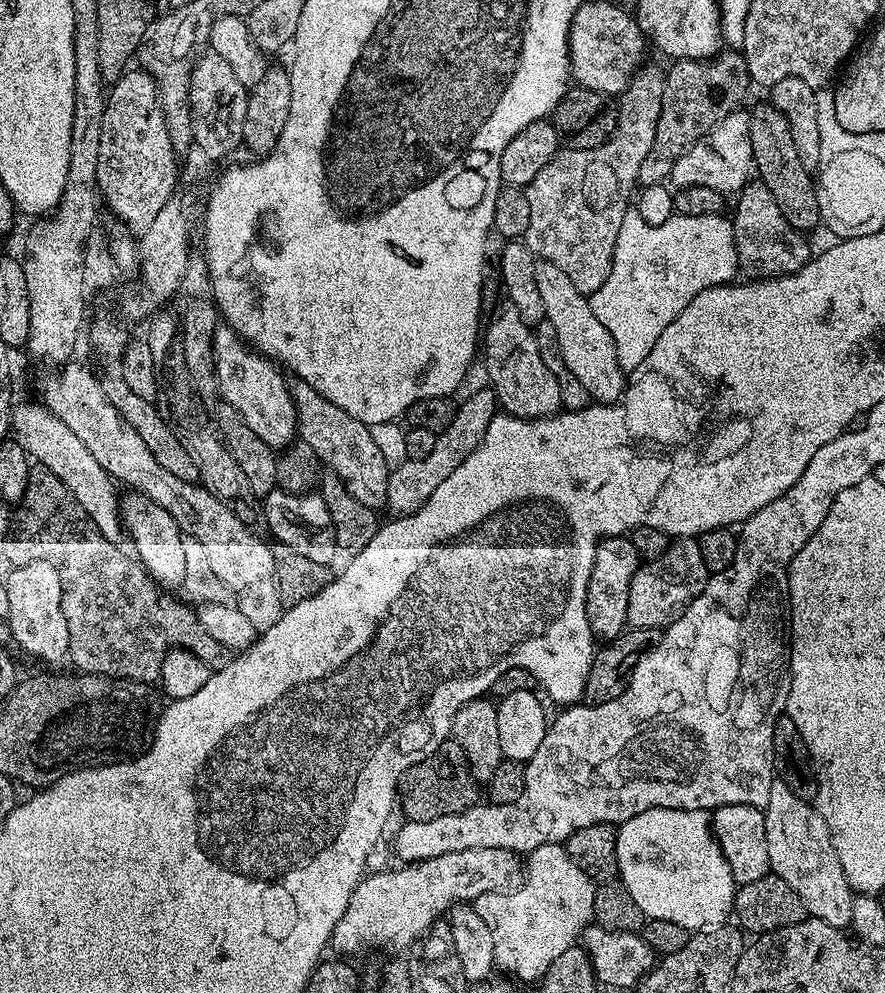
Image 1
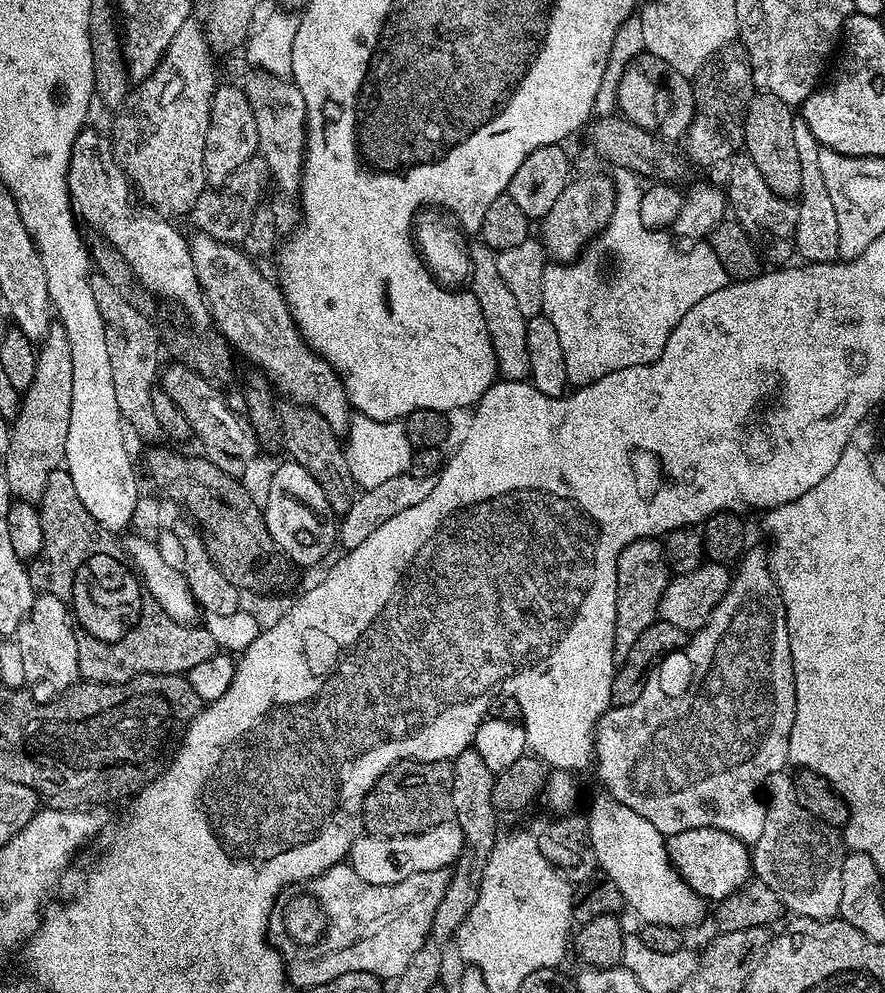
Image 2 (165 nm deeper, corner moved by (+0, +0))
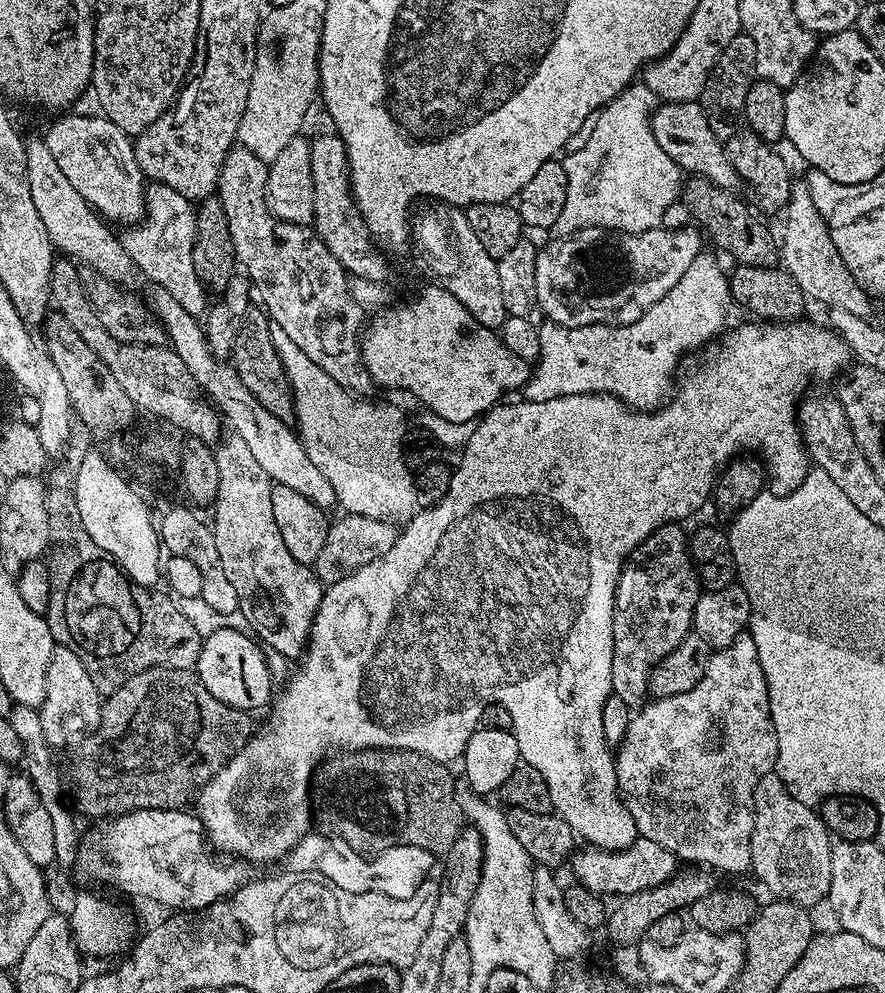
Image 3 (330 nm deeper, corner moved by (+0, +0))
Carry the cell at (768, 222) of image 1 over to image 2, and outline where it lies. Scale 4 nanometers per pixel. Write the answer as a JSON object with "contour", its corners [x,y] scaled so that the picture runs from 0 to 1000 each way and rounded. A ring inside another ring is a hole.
{"contour":[[[844,159],[837,165],[826,166],[827,174],[823,177],[820,188],[820,205],[826,217],[841,229],[843,236],[861,255],[864,263],[873,262],[873,267],[886,268],[892,265],[899,254],[898,229],[902,228],[903,211],[894,200],[875,195],[870,187],[866,187],[866,179],[861,179],[856,167]]]}

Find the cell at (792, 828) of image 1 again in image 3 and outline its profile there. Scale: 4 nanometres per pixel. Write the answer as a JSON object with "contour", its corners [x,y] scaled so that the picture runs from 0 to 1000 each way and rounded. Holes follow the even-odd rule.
{"contour":[[[870,776],[860,783],[852,796],[852,840],[850,841],[850,873],[849,877],[869,894],[878,906],[892,906],[916,915],[918,910],[930,907],[938,896],[938,864],[942,846],[936,833],[927,827],[927,819],[916,810],[902,808],[893,796],[878,781]]]}

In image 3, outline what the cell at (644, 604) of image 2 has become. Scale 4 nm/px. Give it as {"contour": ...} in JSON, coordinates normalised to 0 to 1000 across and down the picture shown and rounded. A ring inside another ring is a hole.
{"contour":[[[767,527],[749,528],[710,559],[696,587],[692,700],[719,715],[732,701],[737,673],[782,635],[782,618],[793,599],[791,581],[777,556],[777,540]]]}

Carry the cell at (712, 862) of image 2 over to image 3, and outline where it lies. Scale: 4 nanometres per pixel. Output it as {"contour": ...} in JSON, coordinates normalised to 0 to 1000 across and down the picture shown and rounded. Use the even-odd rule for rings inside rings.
{"contour":[[[727,844],[719,845],[711,854],[705,854],[702,858],[687,858],[684,854],[668,852],[658,854],[644,866],[644,875],[651,881],[647,882],[650,889],[662,892],[669,898],[693,898],[696,904],[711,902],[721,896],[742,894],[745,890],[759,885],[766,877],[766,867],[762,859],[744,852],[744,848]]]}

